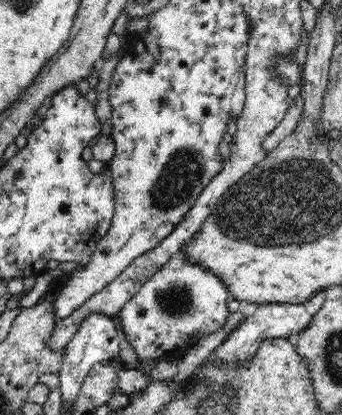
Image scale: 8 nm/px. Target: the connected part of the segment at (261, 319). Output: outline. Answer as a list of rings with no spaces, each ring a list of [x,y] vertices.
[[[315,292],[309,296],[309,300],[301,303],[276,303],[260,304],[256,306],[255,312],[249,318],[244,318],[237,324],[225,340],[206,359],[212,362],[220,362],[220,366],[227,366],[233,362],[245,364],[249,358],[253,358],[261,346],[261,342],[267,338],[286,338],[295,344],[295,338],[301,330],[309,326],[309,322],[319,313],[325,300],[325,292]]]

